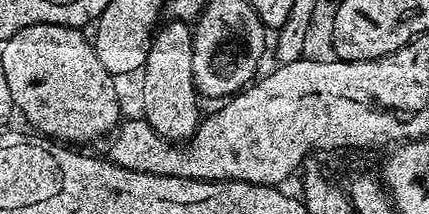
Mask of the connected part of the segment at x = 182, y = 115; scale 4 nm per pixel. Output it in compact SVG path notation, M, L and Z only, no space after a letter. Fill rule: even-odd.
M169 20L155 31L146 55L146 65L142 67L142 112L152 130L165 140L185 142L194 135L200 123L198 100L200 93L194 84L192 74L192 38L191 25L182 20Z

